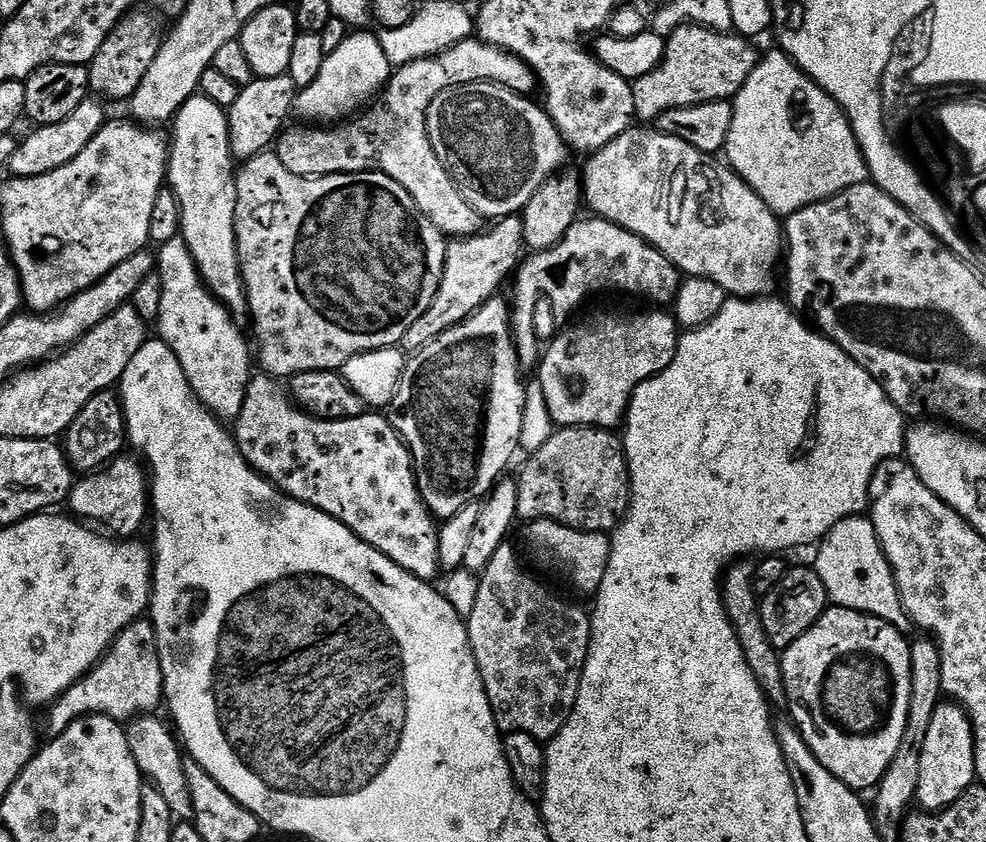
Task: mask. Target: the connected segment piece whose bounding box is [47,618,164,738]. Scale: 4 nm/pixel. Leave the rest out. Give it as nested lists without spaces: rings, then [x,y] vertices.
[[[141,618],[118,633],[103,658],[50,705],[47,735],[52,738],[61,736],[75,720],[82,720],[87,715],[131,722],[138,716],[155,713],[163,700],[164,675],[158,658],[158,638],[151,619]]]

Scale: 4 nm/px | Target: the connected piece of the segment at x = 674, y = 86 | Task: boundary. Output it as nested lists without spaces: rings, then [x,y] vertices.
[[[693,22],[678,25],[664,42],[664,61],[650,74],[631,81],[636,120],[654,122],[666,110],[689,108],[715,100],[739,97],[746,78],[758,63],[751,39],[729,32],[716,32]]]

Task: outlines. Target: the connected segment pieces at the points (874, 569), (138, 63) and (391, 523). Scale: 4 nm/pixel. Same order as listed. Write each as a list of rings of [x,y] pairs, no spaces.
[[[859,515],[838,522],[819,541],[819,548],[820,553],[816,556],[814,567],[826,586],[829,601],[835,607],[864,612],[867,616],[892,624],[905,634],[913,631],[914,625],[908,619],[900,601],[896,579],[880,544],[876,541],[876,531],[871,519]]]
[[[152,10],[140,11],[130,11],[120,19],[118,26],[110,30],[106,42],[102,42],[98,54],[94,54],[94,58],[86,66],[89,89],[101,101],[131,101],[134,90],[138,90],[142,78],[146,78],[146,70],[150,70],[154,58],[158,58],[158,50],[164,45],[166,28],[160,25],[161,17]]]
[[[267,374],[253,375],[248,381],[248,393],[242,402],[242,410],[234,421],[236,444],[240,448],[244,461],[256,473],[267,478],[275,488],[280,489],[290,498],[314,506],[318,510],[330,514],[330,518],[342,522],[342,526],[346,526],[359,540],[366,542],[398,566],[402,566],[402,570],[413,572],[422,581],[435,581],[435,576],[441,575],[442,572],[440,559],[438,558],[438,524],[432,513],[428,511],[428,507],[422,502],[420,491],[416,485],[416,470],[412,466],[412,456],[408,452],[408,447],[404,444],[404,439],[392,429],[391,420],[384,414],[365,414],[349,420],[319,420],[317,416],[307,415],[303,408],[297,406],[290,395],[289,389],[285,385],[283,388],[280,384],[283,383],[277,377]]]

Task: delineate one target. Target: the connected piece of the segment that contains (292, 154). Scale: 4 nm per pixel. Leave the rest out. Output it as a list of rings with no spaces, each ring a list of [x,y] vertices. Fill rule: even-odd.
[[[469,38],[436,56],[399,65],[374,102],[343,122],[331,126],[285,127],[274,145],[276,157],[290,174],[306,178],[347,172],[381,172],[394,178],[394,182],[414,198],[418,210],[422,210],[445,237],[474,236],[481,231],[482,217],[466,198],[462,198],[450,174],[442,162],[438,162],[428,133],[428,111],[430,102],[434,102],[442,90],[485,82],[500,84],[521,94],[535,93],[538,88],[537,78],[525,60],[485,44],[479,38]]]

